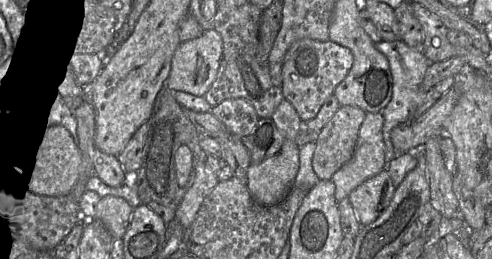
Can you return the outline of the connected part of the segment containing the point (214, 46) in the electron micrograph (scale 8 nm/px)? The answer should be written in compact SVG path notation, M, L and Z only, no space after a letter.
M204 30L199 37L180 43L172 56L169 75L163 83L164 88L204 96L217 77L222 54L222 37L215 30Z

